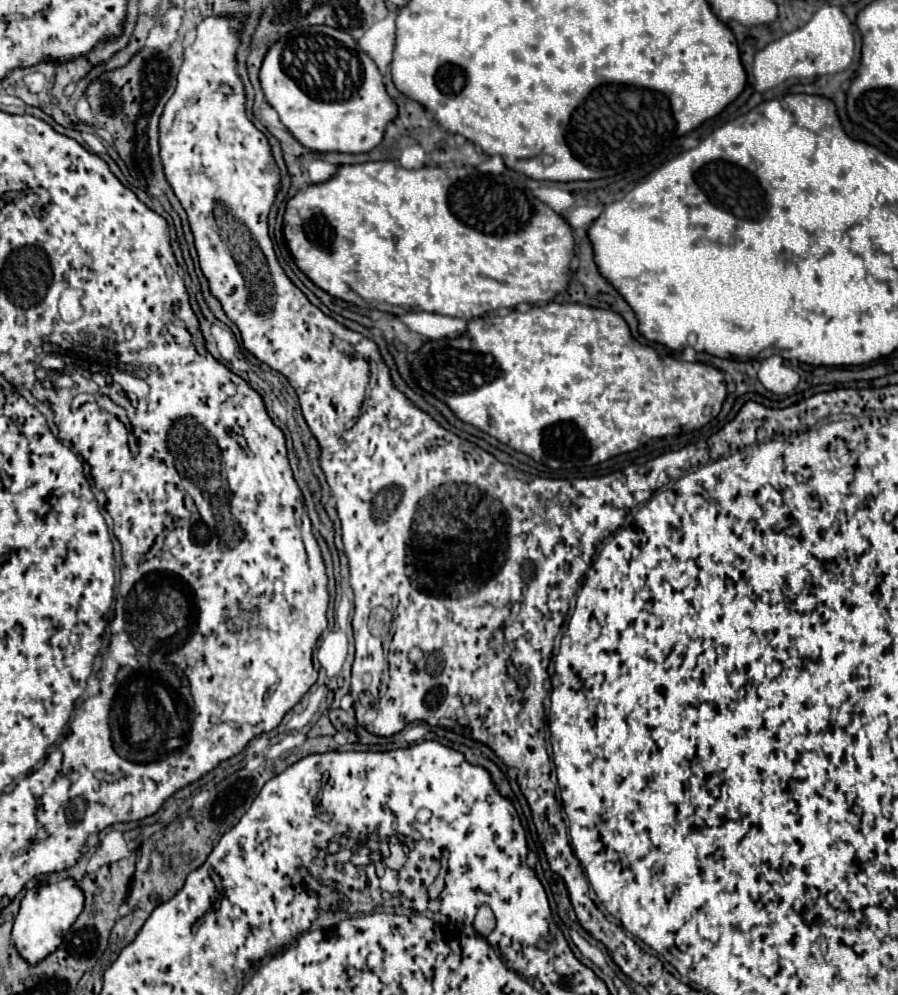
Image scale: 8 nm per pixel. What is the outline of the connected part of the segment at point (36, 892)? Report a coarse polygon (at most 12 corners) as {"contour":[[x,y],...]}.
{"contour":[[73,878],[27,890],[13,924],[23,958],[57,950],[81,914]]}

